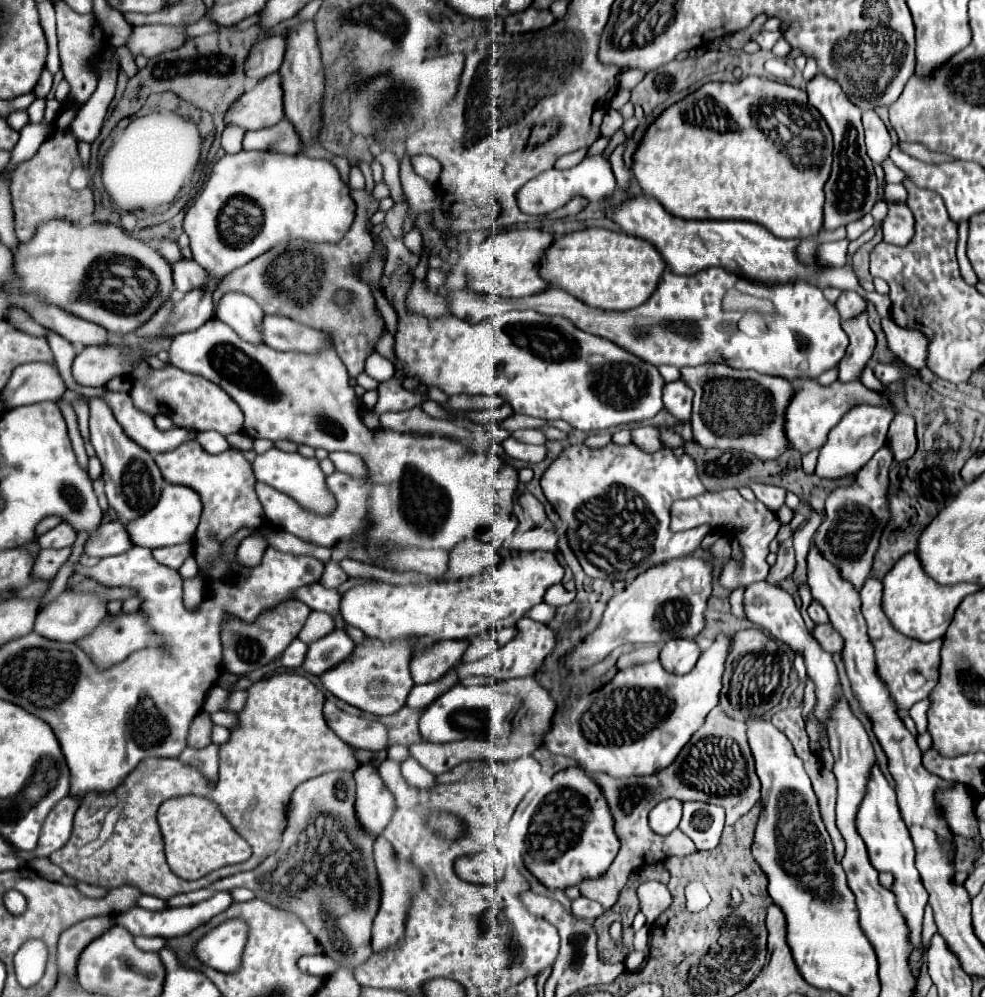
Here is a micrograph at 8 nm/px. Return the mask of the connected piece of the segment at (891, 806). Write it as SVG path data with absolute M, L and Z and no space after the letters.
M875 765L871 771L871 779L869 779L869 787L867 787L867 795L859 807L857 813L857 831L863 837L867 851L869 851L869 859L871 865L877 871L885 871L893 875L893 885L891 891L895 891L895 899L897 899L897 907L899 913L903 915L907 929L909 929L909 939L911 939L911 975L915 981L919 981L921 977L921 969L923 969L923 941L921 941L921 925L923 925L923 909L927 905L927 891L921 883L919 871L915 867L915 849L913 849L913 841L911 835L901 819L899 807L897 807L897 799L895 799L895 791L893 787L887 783L887 779L883 777L883 773L879 771L879 767Z

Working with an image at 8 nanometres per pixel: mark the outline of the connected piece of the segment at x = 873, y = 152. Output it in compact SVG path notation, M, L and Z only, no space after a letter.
M873 109L863 113L863 127L865 127L865 144L867 155L873 163L883 165L885 159L889 159L889 151L893 147L891 135L885 127L885 123L877 117Z

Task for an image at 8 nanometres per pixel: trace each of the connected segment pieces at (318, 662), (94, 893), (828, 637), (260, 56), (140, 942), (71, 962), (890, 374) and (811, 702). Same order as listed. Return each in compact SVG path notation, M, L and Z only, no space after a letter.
M331 631L325 637L309 643L307 647L307 655L303 661L303 669L307 673L313 675L321 675L323 671L335 667L337 663L341 663L343 659L347 659L353 653L355 643L351 641L351 637L345 631Z
M77 883L75 887L87 897L103 897L107 893L105 887L95 887L95 885L87 885L87 883Z
M819 623L813 629L813 637L821 643L821 647L829 653L839 653L843 649L843 639L839 633L831 627L831 623Z
M273 35L263 41L257 41L249 51L249 57L245 63L245 75L251 81L259 81L271 73L277 73L283 61L283 53L285 53L283 35Z
M135 937L135 945L143 951L161 951L163 947L167 947L167 939L159 939L159 937Z
M93 917L83 919L61 933L59 949L57 949L57 969L59 975L67 979L75 979L75 963L83 953L87 943L95 941L103 931L109 931L113 925L113 917Z
M879 363L879 365L873 367L873 371L875 371L875 377L883 379L883 385L889 385L889 383L893 383L893 381L903 377L903 365L897 367L897 363L893 363L893 365Z
M807 677L804 690L803 711L802 711L804 721L807 721L809 711L811 711L814 708L815 703L816 703L815 685L809 679L809 677Z

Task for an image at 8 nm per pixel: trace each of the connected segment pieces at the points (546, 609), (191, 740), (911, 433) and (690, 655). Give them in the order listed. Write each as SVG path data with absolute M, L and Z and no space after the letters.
M543 603L543 605L539 605L537 609L533 609L533 611L529 611L527 615L531 617L531 619L539 619L539 621L543 621L543 623L549 623L553 617L555 617L556 607L549 607L547 603Z
M203 711L191 721L189 733L187 733L187 745L189 747L207 747L211 743L211 719L209 715L205 715Z
M905 413L895 415L889 425L887 443L889 443L891 453L897 463L913 457L913 453L917 449L917 439L915 439L915 421L911 415Z
M671 639L661 649L661 665L669 673L683 675L695 667L699 653L699 645L693 639Z

